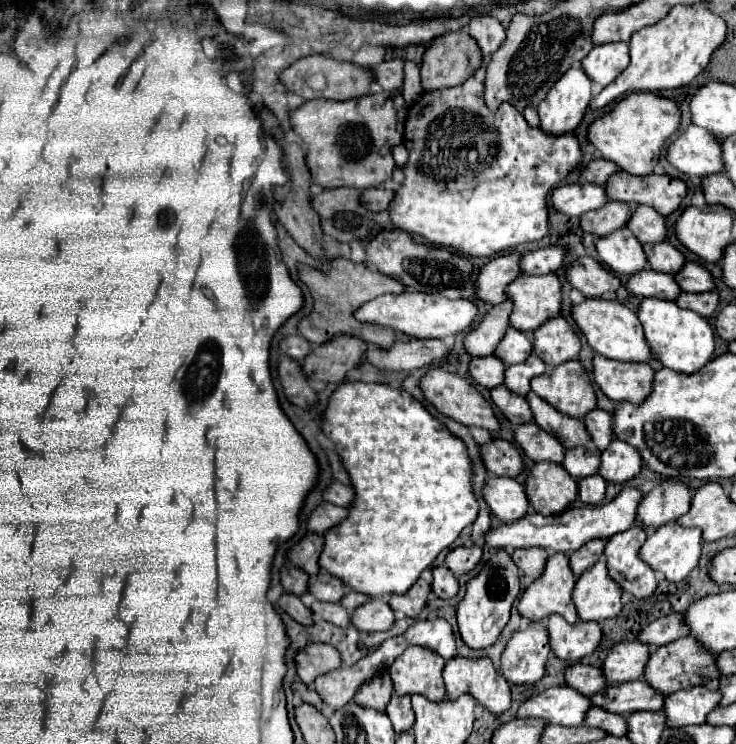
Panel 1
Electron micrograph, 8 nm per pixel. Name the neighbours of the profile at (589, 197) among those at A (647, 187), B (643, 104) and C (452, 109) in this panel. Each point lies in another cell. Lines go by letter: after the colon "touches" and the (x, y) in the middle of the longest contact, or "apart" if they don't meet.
A: touches (606, 192)
B: apart
C: touches (551, 194)

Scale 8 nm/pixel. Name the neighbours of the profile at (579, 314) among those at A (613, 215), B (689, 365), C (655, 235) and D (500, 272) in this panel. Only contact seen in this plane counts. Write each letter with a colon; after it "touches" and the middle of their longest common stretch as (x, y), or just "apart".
A: apart
B: touches (645, 336)
C: apart
D: apart

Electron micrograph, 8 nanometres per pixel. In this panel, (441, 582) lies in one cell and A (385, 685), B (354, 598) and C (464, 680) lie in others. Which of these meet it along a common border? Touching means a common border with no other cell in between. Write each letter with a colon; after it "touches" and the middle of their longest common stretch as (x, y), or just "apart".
A: apart
B: apart
C: apart

